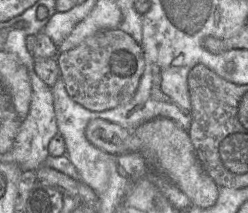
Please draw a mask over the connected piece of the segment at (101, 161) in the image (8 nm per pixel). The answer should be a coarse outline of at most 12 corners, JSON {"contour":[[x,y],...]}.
{"contour":[[60,78],[51,87],[65,155],[98,195],[109,180],[109,155],[85,136],[88,123],[118,124],[130,106],[95,112],[74,102]]}

